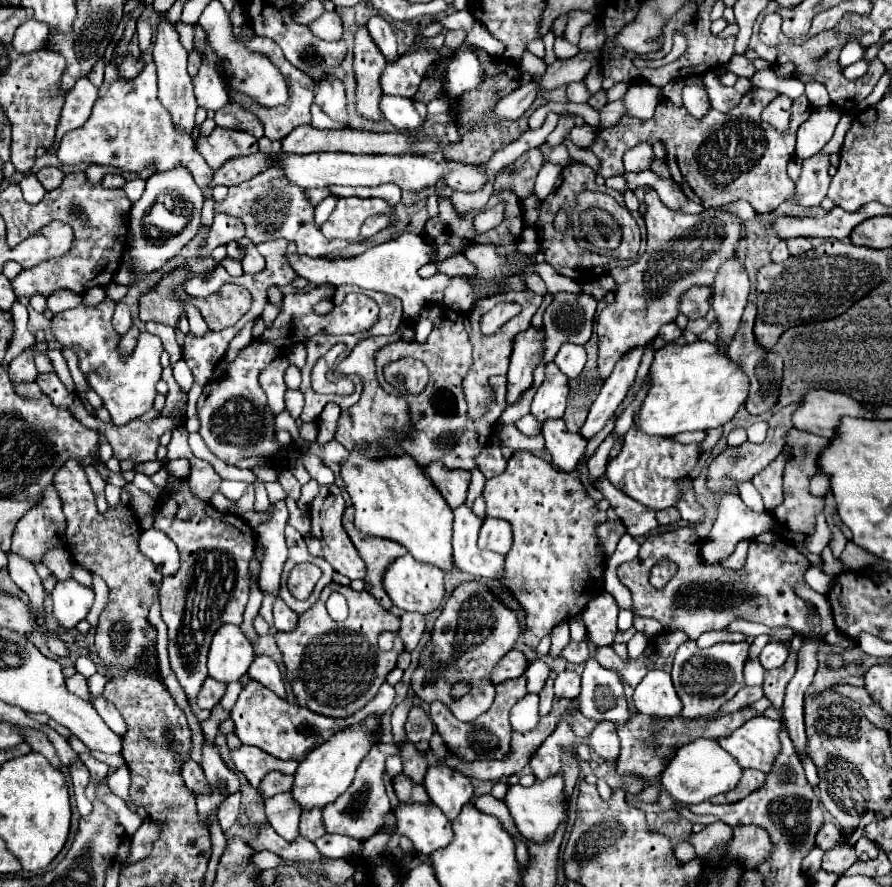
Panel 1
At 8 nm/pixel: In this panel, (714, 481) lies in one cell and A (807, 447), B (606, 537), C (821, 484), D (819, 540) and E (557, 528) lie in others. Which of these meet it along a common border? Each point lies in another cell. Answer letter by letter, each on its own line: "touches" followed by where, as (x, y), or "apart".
A: touches (784, 439)
B: apart
C: apart
D: apart
E: apart

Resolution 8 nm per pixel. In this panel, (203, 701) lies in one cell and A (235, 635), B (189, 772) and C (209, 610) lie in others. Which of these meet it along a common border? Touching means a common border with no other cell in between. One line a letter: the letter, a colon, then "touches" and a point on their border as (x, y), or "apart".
A: touches (217, 680)
B: apart
C: touches (197, 694)

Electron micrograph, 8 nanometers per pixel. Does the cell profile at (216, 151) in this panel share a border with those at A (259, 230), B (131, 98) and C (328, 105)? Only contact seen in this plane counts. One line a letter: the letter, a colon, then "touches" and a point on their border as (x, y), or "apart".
A: apart
B: touches (202, 157)
C: apart

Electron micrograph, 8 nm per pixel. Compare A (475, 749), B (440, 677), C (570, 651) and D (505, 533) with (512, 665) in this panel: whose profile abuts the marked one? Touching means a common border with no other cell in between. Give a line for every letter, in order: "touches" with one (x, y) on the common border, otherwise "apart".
A: touches (509, 679)
B: touches (497, 663)
C: apart
D: apart

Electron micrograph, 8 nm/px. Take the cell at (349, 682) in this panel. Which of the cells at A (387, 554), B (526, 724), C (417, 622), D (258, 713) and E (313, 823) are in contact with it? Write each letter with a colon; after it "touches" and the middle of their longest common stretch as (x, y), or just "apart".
A: touches (376, 599)
B: apart
C: touches (401, 641)
D: touches (342, 718)
E: apart

